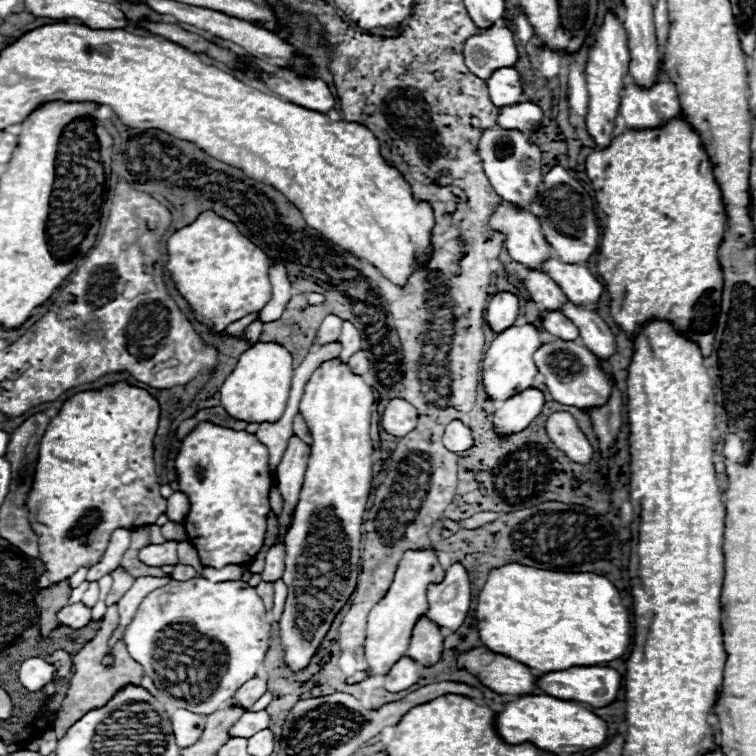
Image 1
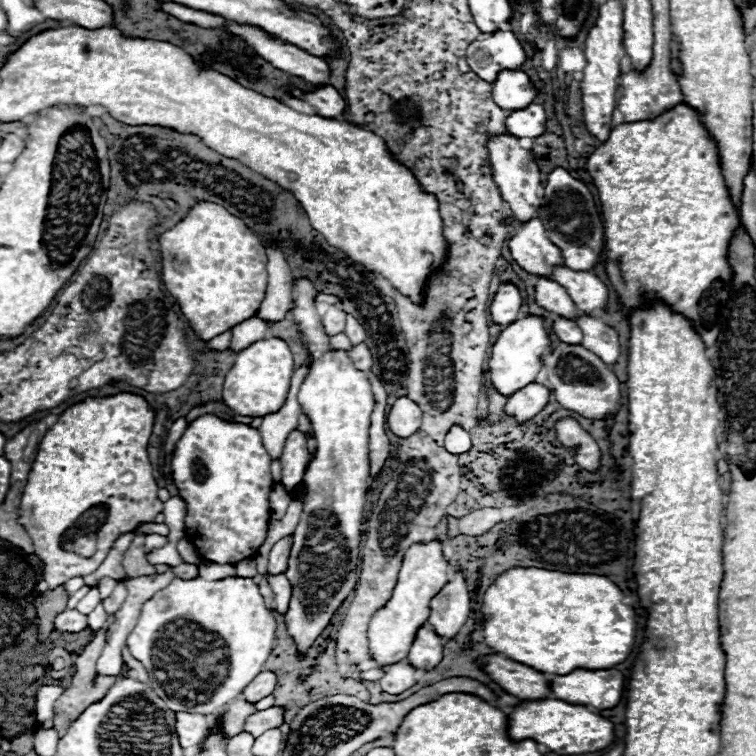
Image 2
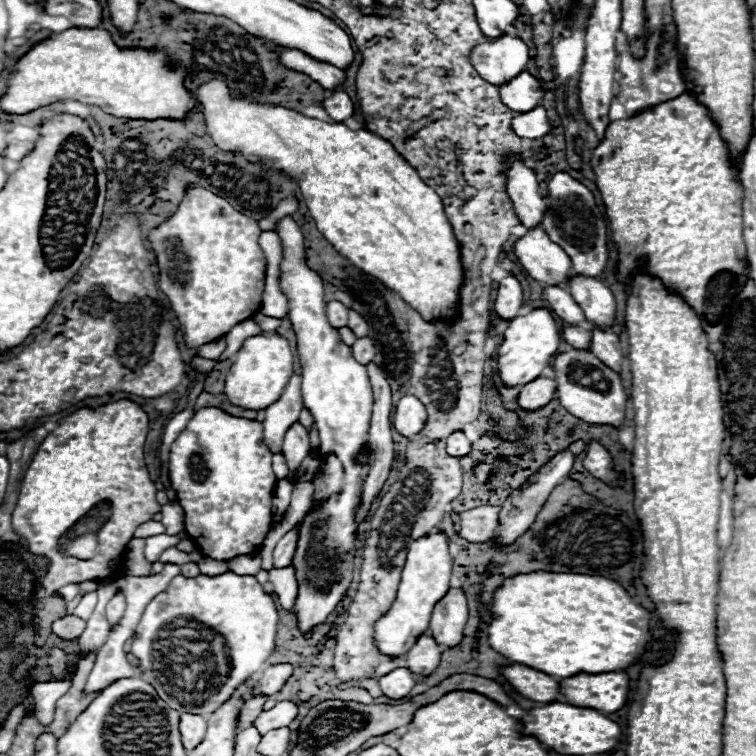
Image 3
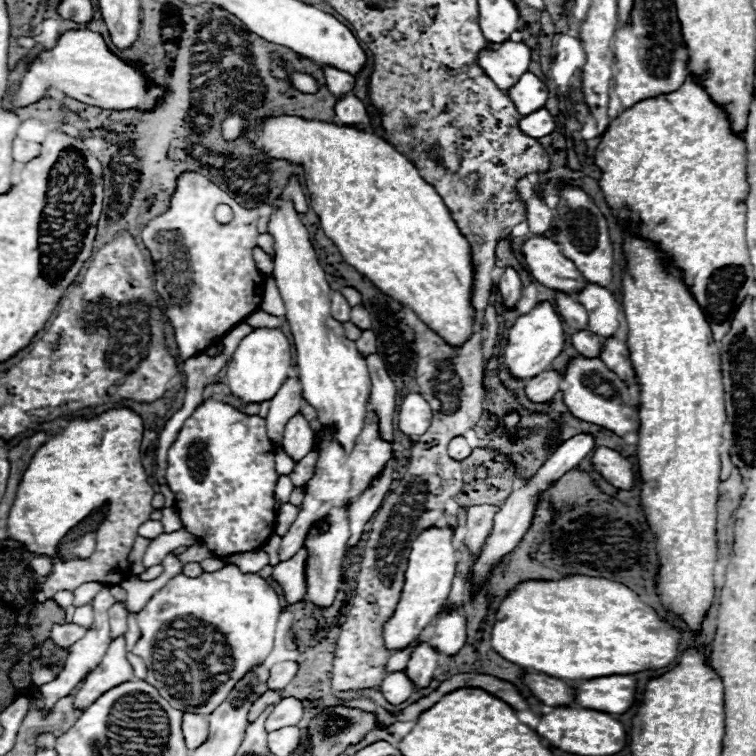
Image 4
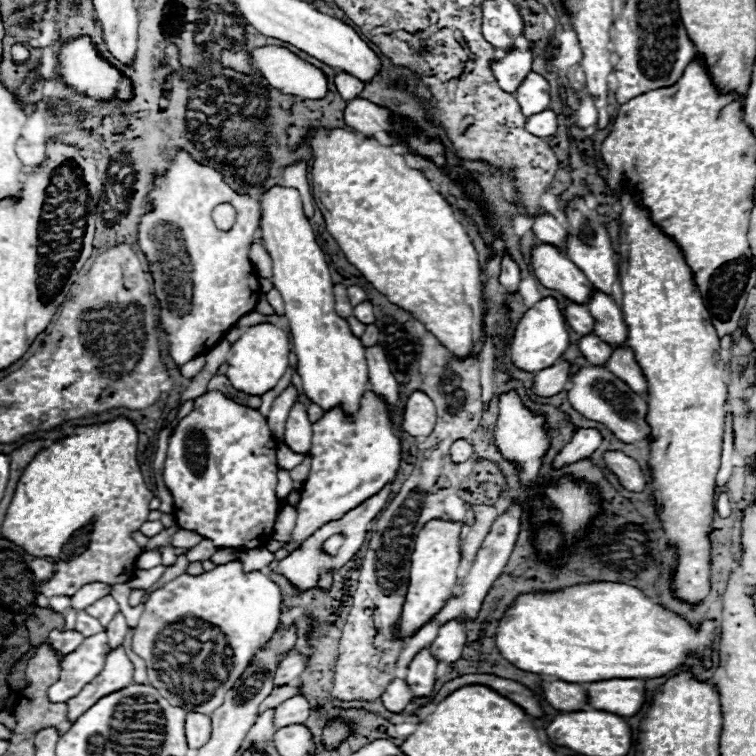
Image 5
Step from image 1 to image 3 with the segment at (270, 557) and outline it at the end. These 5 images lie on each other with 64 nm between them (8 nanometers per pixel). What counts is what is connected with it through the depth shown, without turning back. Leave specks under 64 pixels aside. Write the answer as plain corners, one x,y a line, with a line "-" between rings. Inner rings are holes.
300,524
294,526
290,532
286,532
284,538
276,544
276,550
274,550
274,568
284,568
286,564
292,562
296,546
298,546
298,530
300,530

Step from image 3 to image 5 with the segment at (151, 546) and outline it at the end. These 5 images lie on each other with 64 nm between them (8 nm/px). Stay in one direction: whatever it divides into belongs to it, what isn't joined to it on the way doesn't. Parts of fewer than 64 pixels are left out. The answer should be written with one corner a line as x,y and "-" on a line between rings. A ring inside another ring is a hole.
180,528
180,530
174,534
174,538
172,538
172,546
174,546
174,548
186,548
186,550
188,550
188,548
200,544
202,540
204,540
204,538
202,538
200,534
-
150,550
150,552
142,552
140,554
140,558
138,558
138,562
136,562
136,566
140,568
140,570
148,570
148,568
154,568
154,566
158,566
160,564
160,552
156,550

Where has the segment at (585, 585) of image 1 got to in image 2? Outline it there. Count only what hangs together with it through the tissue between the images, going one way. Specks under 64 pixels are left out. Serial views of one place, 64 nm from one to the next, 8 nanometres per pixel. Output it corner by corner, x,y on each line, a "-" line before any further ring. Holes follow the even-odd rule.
512,568
496,578
486,590
484,604
484,642
498,654
526,664
544,674
568,674
572,670
610,670
622,664
636,644
640,614
624,604
624,592
606,576
564,574
556,570

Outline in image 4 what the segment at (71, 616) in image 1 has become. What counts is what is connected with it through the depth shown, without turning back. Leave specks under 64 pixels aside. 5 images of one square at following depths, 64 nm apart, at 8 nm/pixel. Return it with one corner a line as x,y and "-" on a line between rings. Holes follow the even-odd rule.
54,624
52,626
52,632
50,632
50,638
54,640
54,644
58,648
70,648
72,644
76,644
82,636
84,636
84,628
78,626
78,624

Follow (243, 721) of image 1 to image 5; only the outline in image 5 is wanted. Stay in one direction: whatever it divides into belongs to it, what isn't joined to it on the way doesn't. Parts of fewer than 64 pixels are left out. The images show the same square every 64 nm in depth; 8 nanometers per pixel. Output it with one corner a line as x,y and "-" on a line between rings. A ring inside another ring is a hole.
294,696
282,702
274,714
274,726
282,728
286,724
302,724
310,716
310,702
304,696

